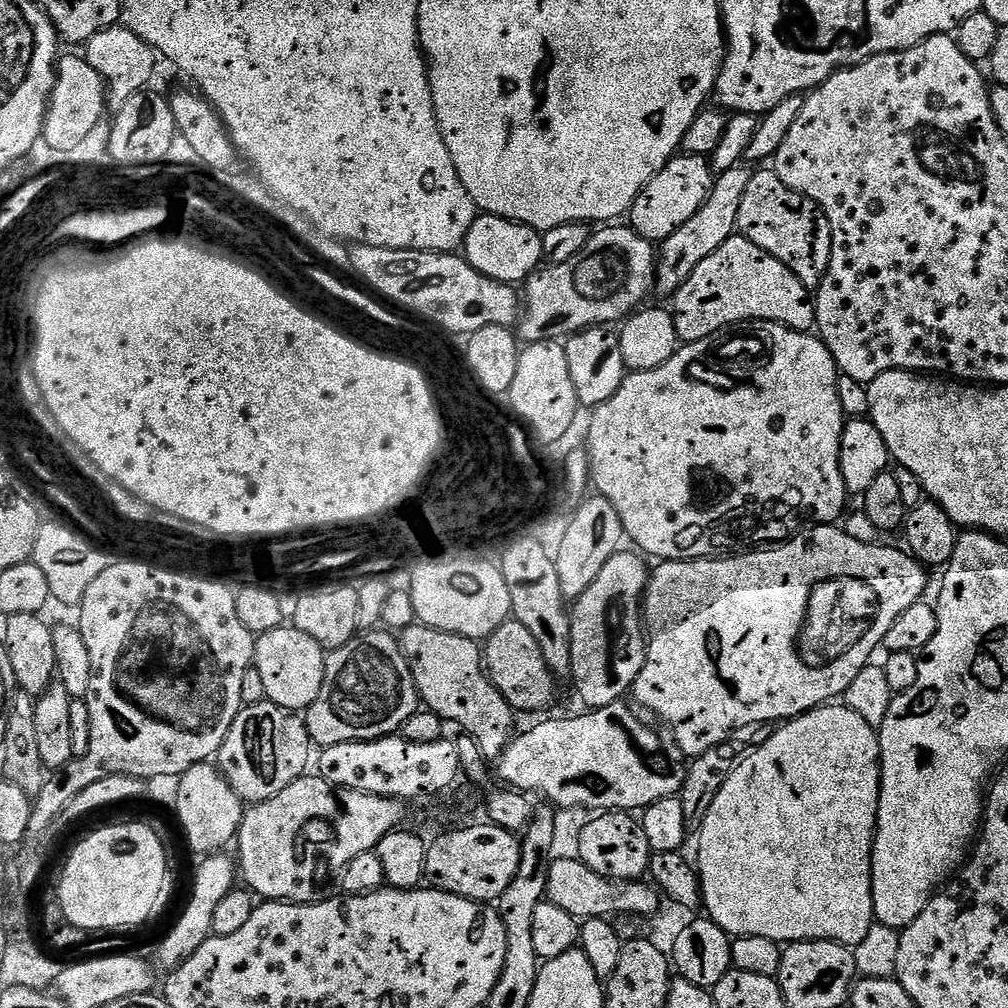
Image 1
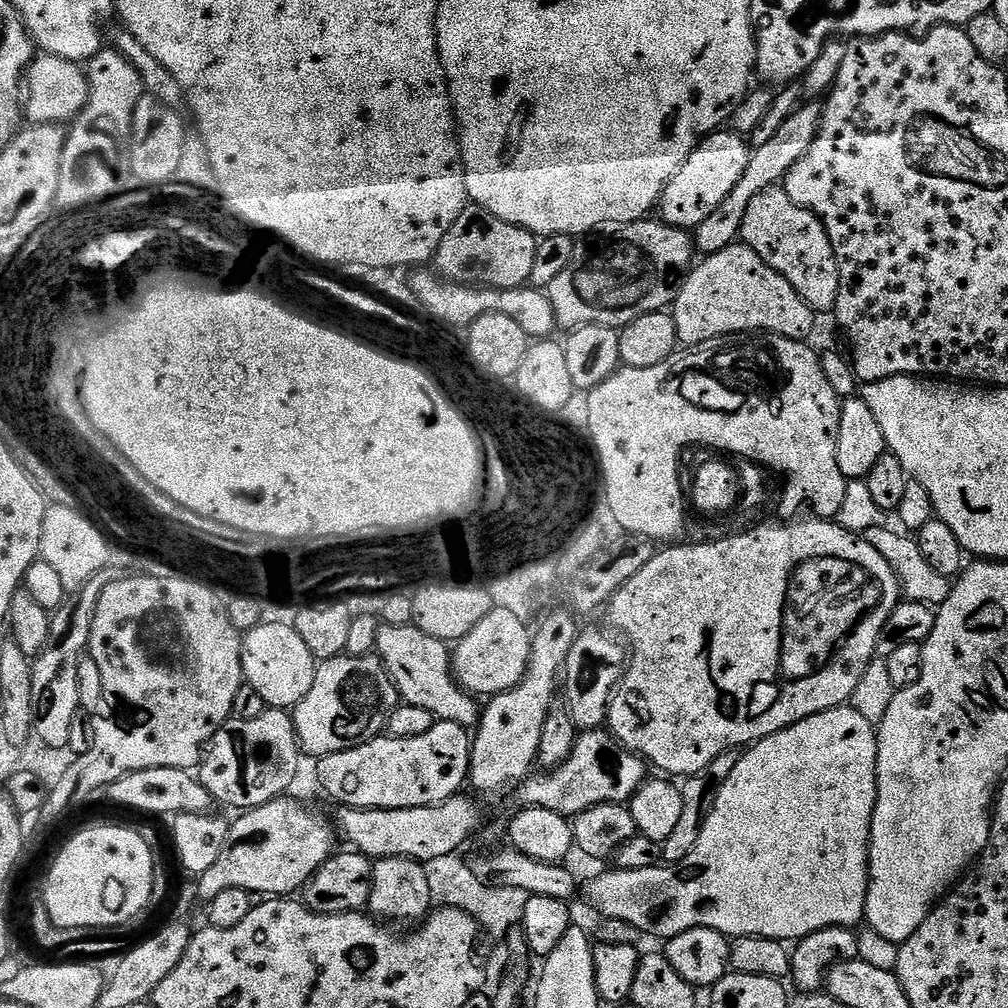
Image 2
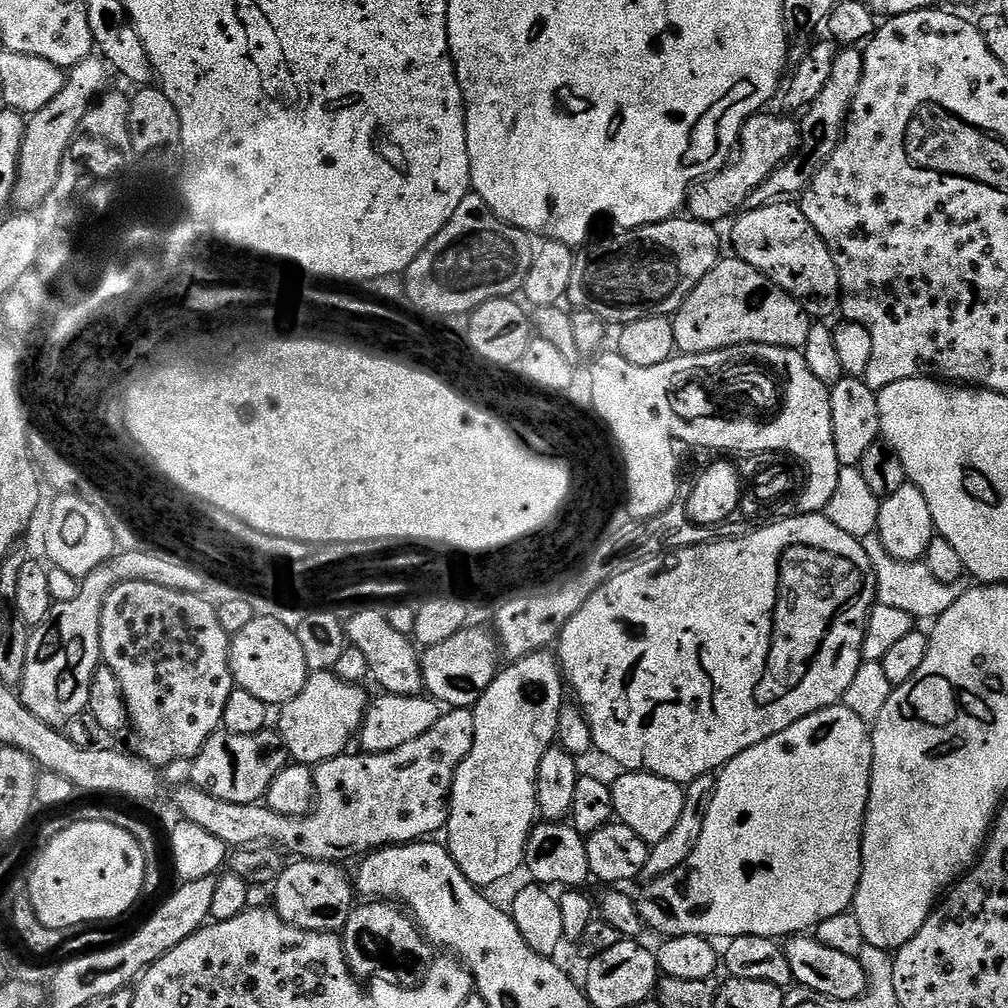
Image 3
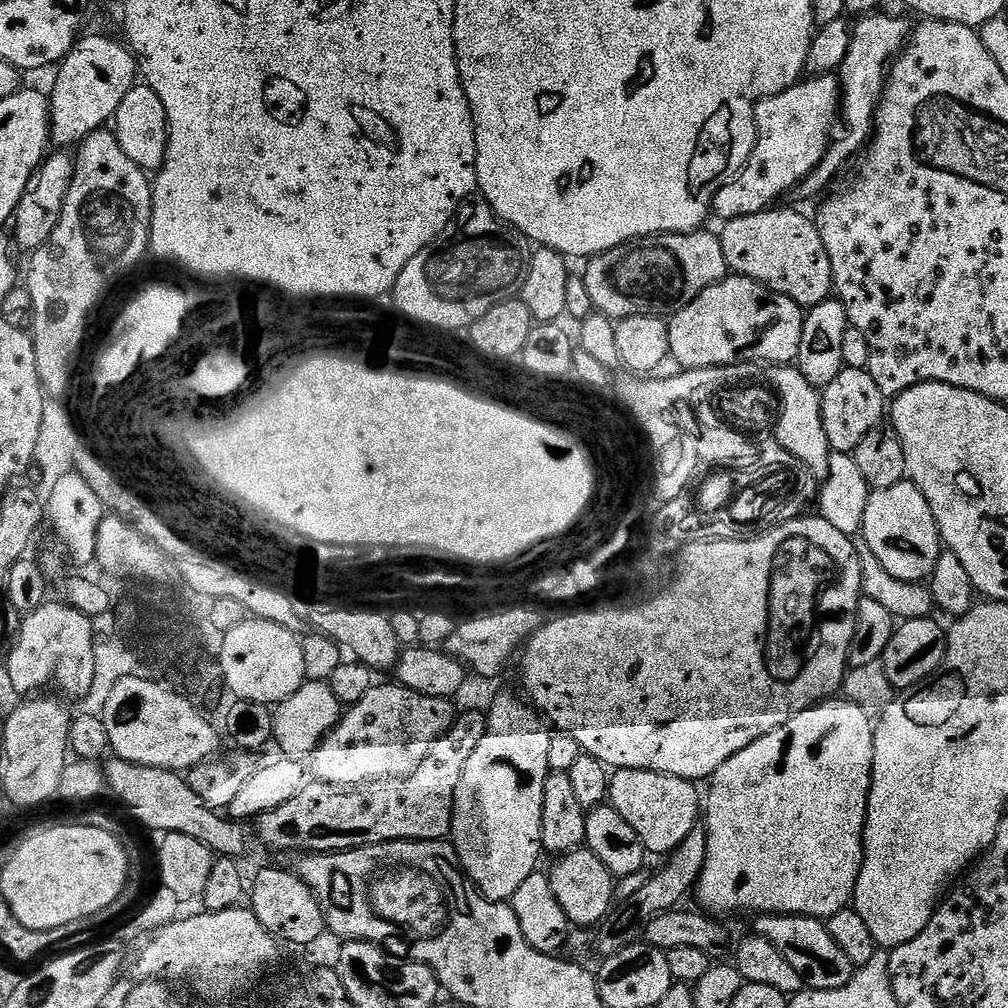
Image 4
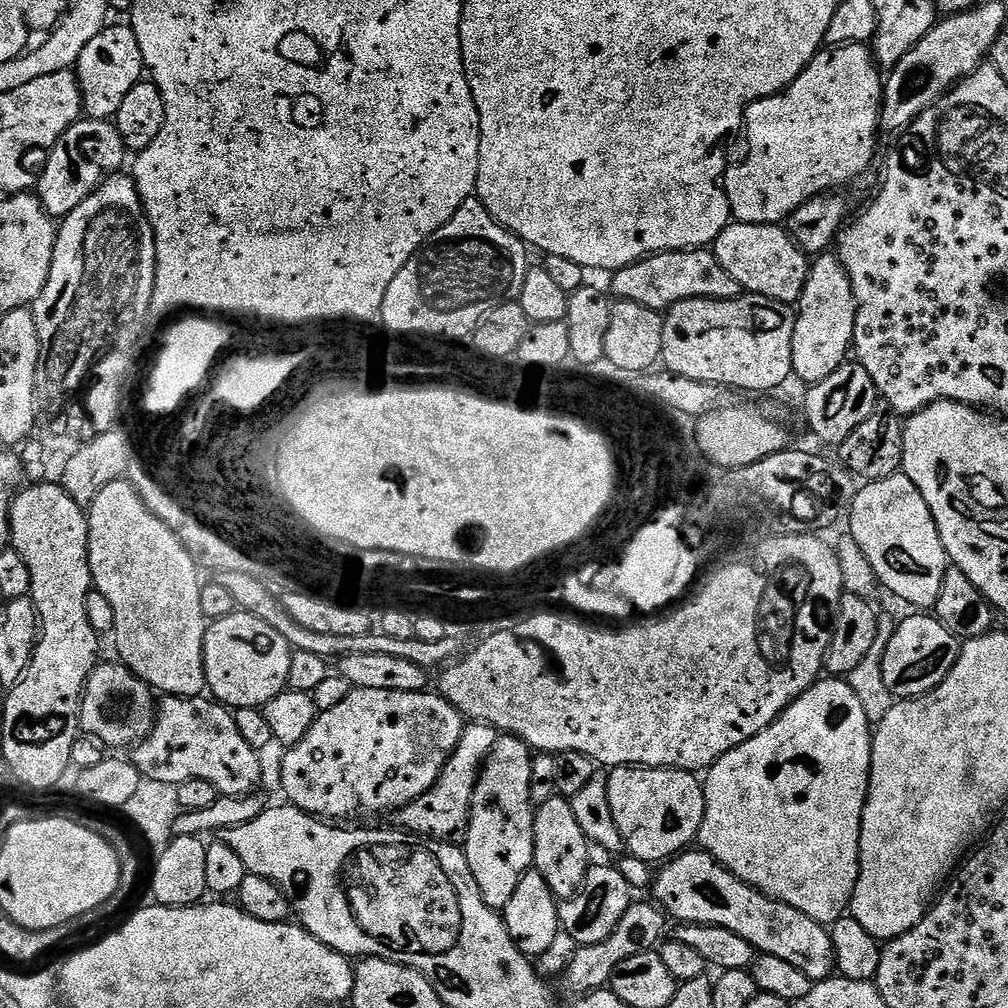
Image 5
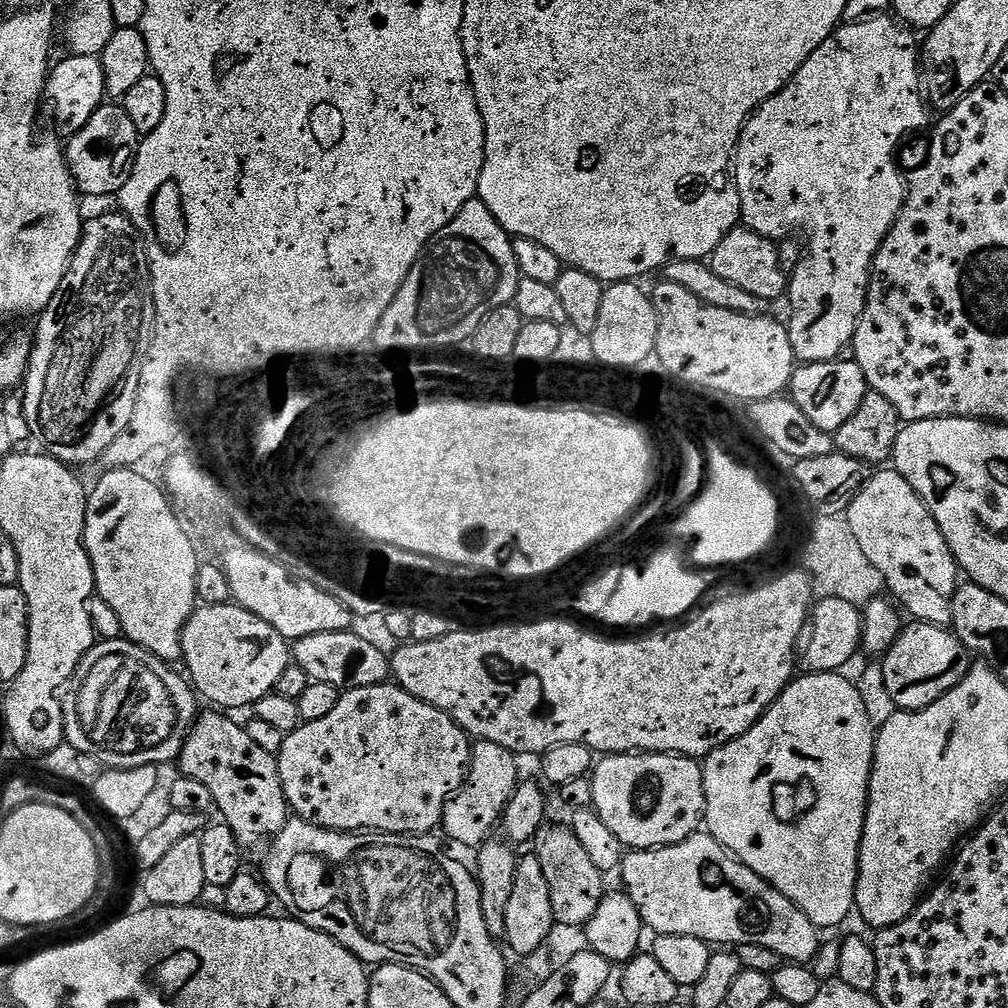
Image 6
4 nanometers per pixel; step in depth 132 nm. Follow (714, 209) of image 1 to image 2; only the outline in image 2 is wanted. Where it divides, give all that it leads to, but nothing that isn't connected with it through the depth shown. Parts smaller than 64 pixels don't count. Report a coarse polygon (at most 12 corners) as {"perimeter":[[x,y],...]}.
{"perimeter":[[801,103],[751,149],[738,186],[694,230],[697,253],[737,243],[754,194],[779,185],[810,150],[819,103]]}

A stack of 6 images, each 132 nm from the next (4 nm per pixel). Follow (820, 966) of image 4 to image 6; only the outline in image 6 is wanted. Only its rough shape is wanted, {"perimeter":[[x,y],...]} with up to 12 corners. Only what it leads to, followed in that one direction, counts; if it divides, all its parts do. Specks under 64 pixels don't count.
{"perimeter":[[707,830],[632,850],[656,936],[820,952],[815,924]]}

